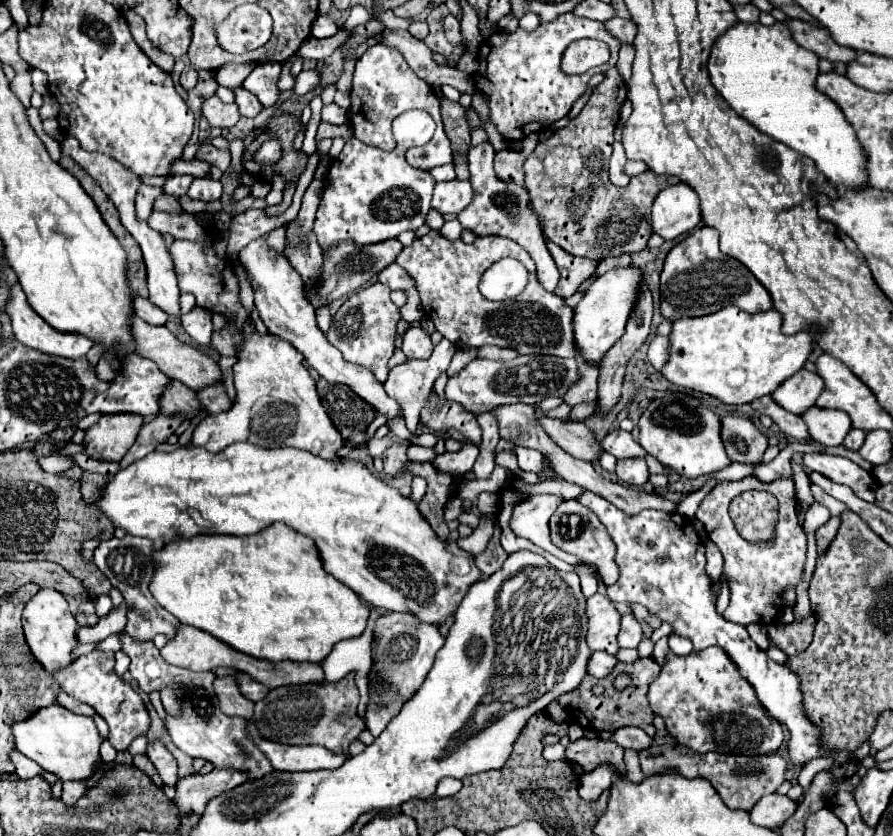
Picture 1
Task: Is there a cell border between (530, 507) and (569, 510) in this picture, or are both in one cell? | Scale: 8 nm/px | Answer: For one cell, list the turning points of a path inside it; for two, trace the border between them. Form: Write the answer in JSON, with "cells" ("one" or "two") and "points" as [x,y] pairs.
{"cells":"two","points":[[560,549],[551,542],[549,522],[550,517],[564,500]]}

